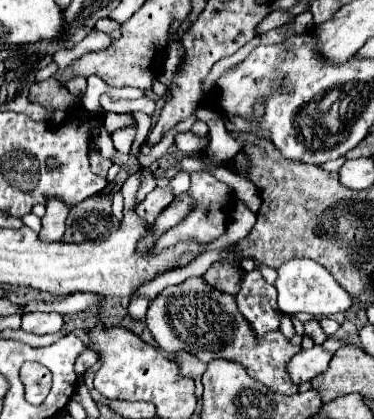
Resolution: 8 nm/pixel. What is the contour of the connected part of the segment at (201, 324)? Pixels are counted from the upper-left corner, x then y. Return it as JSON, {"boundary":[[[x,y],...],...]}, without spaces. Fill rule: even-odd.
{"boundary":[[[191,277],[181,285],[165,287],[149,305],[147,327],[153,333],[157,345],[167,351],[189,351],[209,363],[211,359],[233,359],[239,361],[251,377],[267,385],[271,391],[281,395],[295,395],[297,385],[291,383],[285,363],[301,349],[289,343],[281,331],[267,333],[261,341],[255,339],[253,331],[237,311],[233,295],[221,293],[209,287],[203,277]]]}

